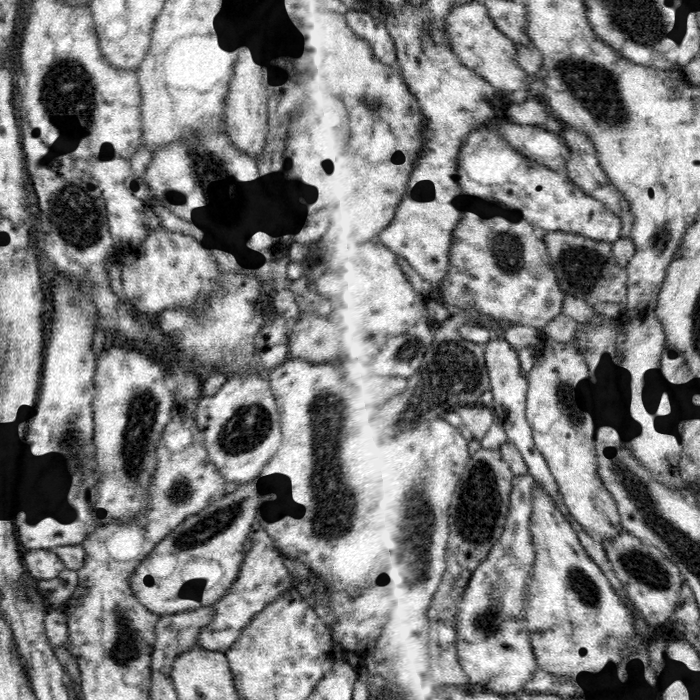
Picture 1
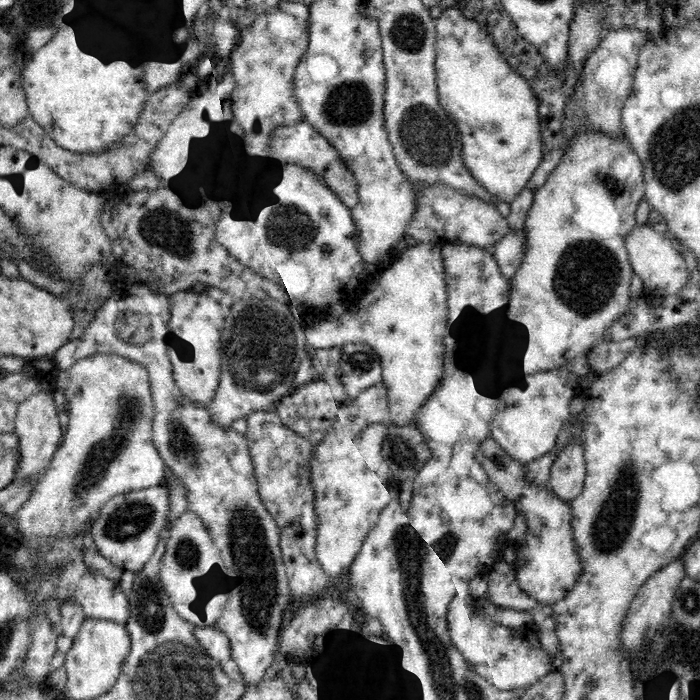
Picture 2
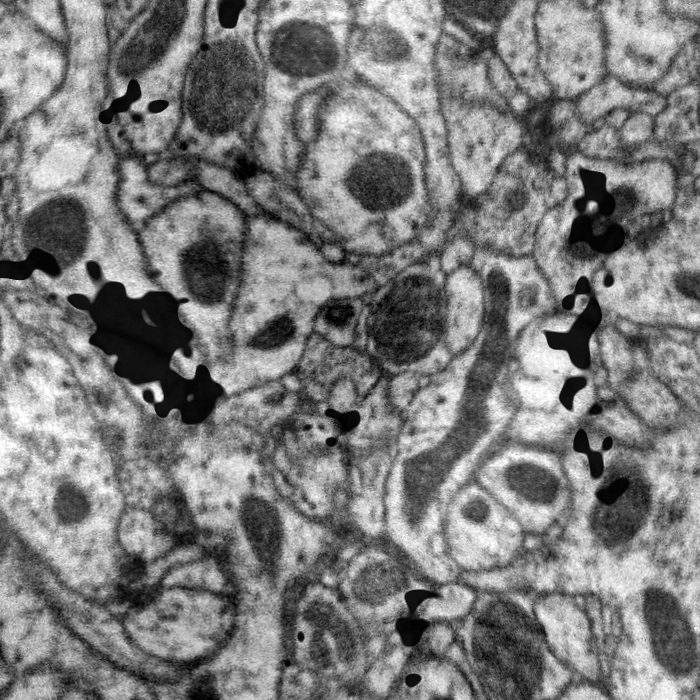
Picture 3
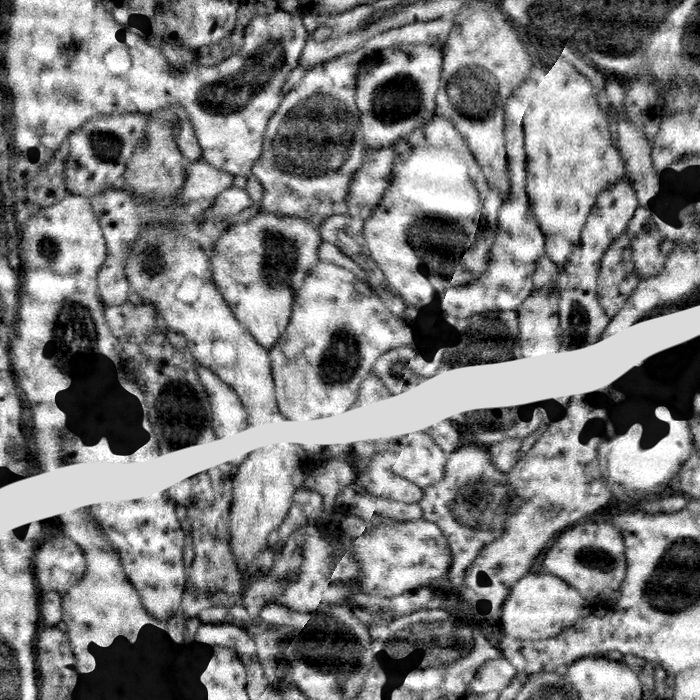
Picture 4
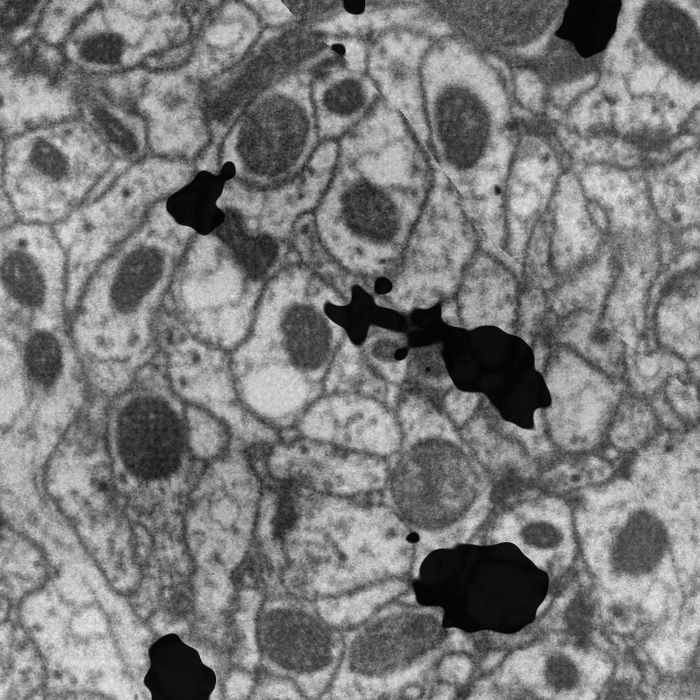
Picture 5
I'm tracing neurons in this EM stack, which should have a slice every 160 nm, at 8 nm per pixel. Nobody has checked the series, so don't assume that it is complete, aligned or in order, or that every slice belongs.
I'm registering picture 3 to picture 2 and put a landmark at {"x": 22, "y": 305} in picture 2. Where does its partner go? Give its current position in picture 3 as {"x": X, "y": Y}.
{"x": 626, "y": 267}

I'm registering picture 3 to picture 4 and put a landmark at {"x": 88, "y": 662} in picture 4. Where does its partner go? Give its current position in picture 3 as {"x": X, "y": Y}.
{"x": 4, "y": 632}

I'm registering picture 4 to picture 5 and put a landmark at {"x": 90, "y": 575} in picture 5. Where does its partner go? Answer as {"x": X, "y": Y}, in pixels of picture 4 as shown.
{"x": 128, "y": 579}

